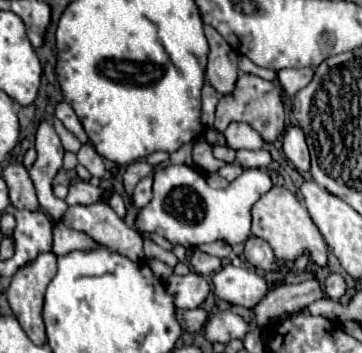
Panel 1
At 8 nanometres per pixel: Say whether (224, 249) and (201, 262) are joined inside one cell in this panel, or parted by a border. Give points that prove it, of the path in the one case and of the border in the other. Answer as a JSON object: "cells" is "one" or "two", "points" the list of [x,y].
{"cells":"two","points":[[195,250],[196,252],[208,253],[209,255],[219,257],[219,259],[222,259]]}

